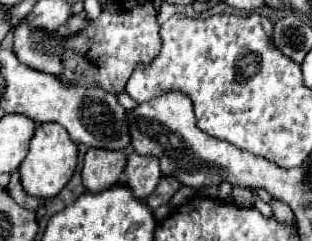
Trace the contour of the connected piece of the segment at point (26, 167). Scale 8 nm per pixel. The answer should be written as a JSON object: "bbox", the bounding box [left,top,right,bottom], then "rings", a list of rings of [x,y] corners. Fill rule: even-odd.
{"bbox":[18,123,78,199],"rings":[[[60,123],[38,125],[34,131],[34,137],[30,141],[28,155],[24,157],[24,161],[18,167],[24,191],[38,199],[56,197],[62,191],[62,187],[70,181],[70,177],[76,169],[76,161],[78,161],[76,155],[78,155],[78,147],[72,143],[68,131],[64,131],[64,127],[60,127]]]}

